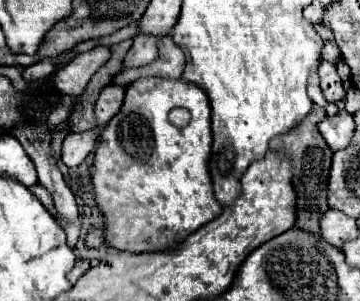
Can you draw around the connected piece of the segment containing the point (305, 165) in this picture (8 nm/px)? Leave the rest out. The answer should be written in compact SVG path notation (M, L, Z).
M312 105L310 113L294 127L294 131L288 131L286 135L278 135L274 141L270 141L270 149L282 151L294 163L294 189L296 189L296 195L298 195L298 207L296 207L298 221L296 221L296 227L306 229L306 231L316 233L316 235L320 233L318 221L328 211L326 179L328 179L328 173L330 173L330 161L332 161L332 151L326 145L320 131L316 129L316 125L324 117L326 117L326 111L318 105Z

